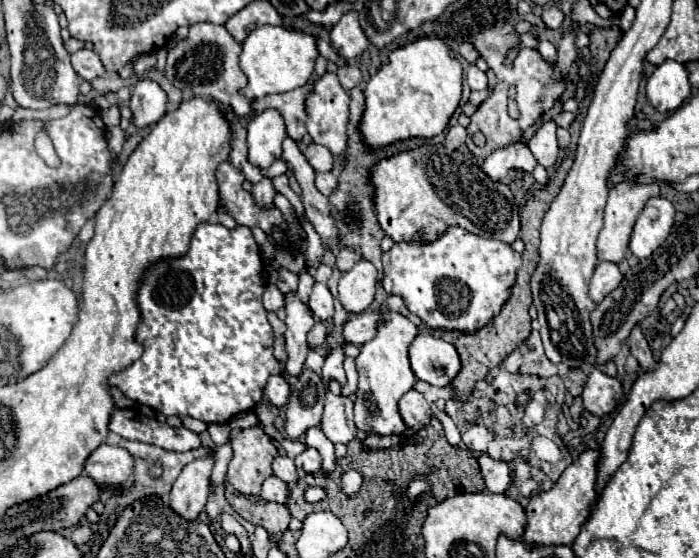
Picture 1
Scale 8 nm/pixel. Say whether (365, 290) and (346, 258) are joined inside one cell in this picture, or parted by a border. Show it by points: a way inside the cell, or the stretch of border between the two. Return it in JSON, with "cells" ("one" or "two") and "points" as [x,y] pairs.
{"cells":"two","points":[[343,273],[351,270],[351,268],[353,268],[353,266],[360,259]]}

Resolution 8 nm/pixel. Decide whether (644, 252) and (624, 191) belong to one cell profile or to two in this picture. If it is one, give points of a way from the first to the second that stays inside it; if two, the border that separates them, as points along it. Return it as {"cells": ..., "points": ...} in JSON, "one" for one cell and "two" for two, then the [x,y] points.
{"cells":"two","points":[[629,254],[628,245],[637,216],[641,213],[649,198],[657,198],[661,195]]}

